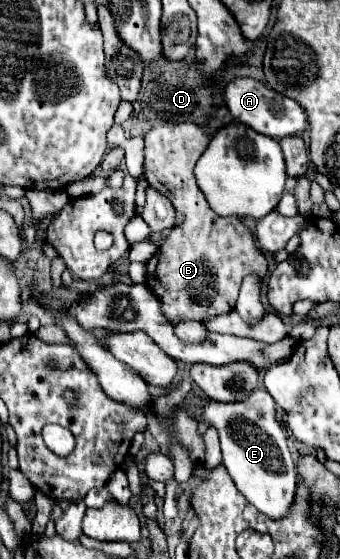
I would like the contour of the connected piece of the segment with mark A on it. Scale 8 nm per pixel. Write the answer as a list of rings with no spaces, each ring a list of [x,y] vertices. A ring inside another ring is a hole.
[[[237,77],[237,79],[229,81],[225,91],[223,91],[223,99],[225,99],[229,113],[239,123],[243,123],[243,125],[255,129],[257,133],[267,135],[267,137],[281,139],[287,135],[301,135],[305,131],[307,115],[303,113],[303,107],[299,107],[293,99],[289,99],[273,89],[267,89],[265,83],[261,83],[253,77]]]

